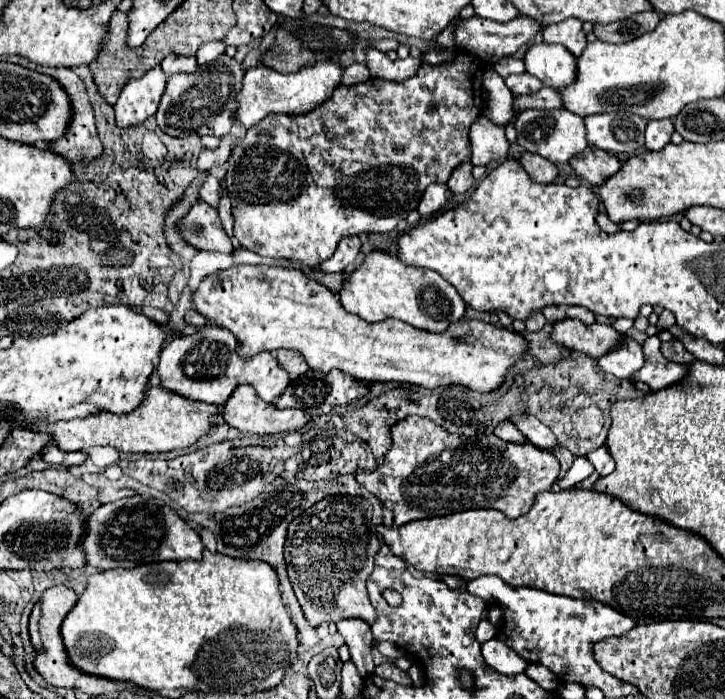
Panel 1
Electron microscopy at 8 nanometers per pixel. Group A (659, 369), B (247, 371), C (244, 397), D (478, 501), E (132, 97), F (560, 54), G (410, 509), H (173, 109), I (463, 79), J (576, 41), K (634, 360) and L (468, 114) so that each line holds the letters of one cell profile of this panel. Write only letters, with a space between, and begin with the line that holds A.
A
B
C
D G
E
F
H
I L
J
K

